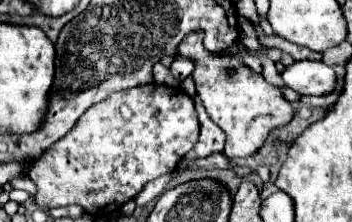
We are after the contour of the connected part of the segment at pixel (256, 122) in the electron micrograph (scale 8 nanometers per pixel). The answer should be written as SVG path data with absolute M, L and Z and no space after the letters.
M188 33L182 39L178 55L196 61L192 77L196 81L198 97L202 99L202 105L212 121L226 133L224 153L228 157L250 157L270 139L274 129L280 129L292 121L294 107L284 99L280 89L268 85L260 73L254 73L240 59L218 57L216 53L206 51L202 39L204 33Z

